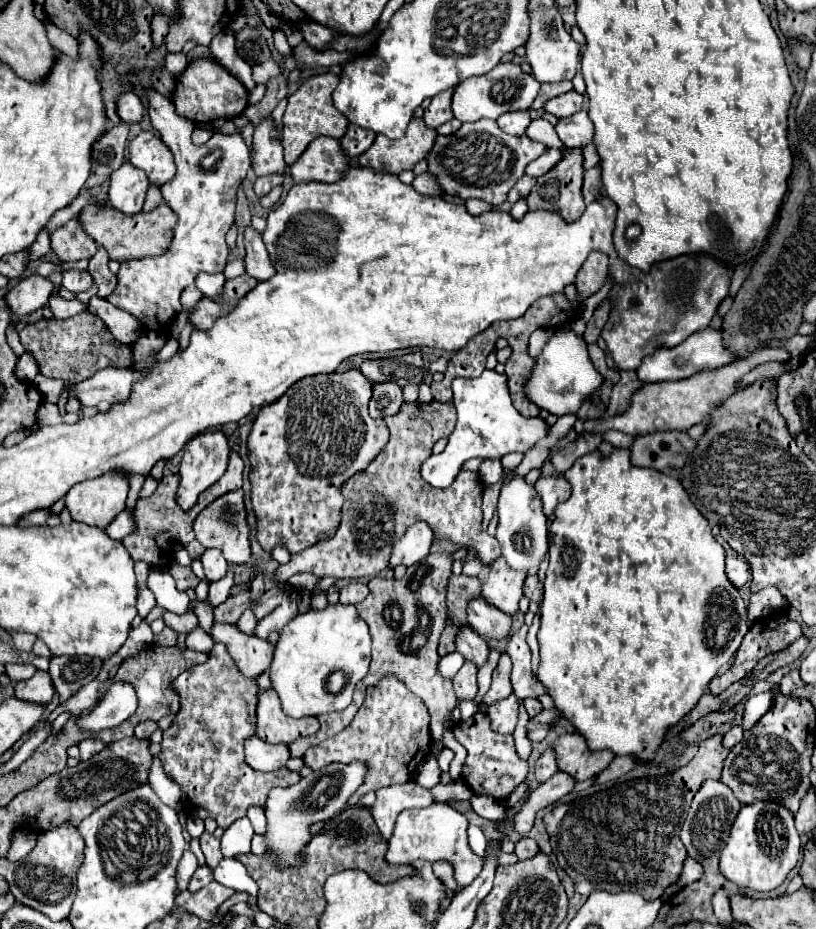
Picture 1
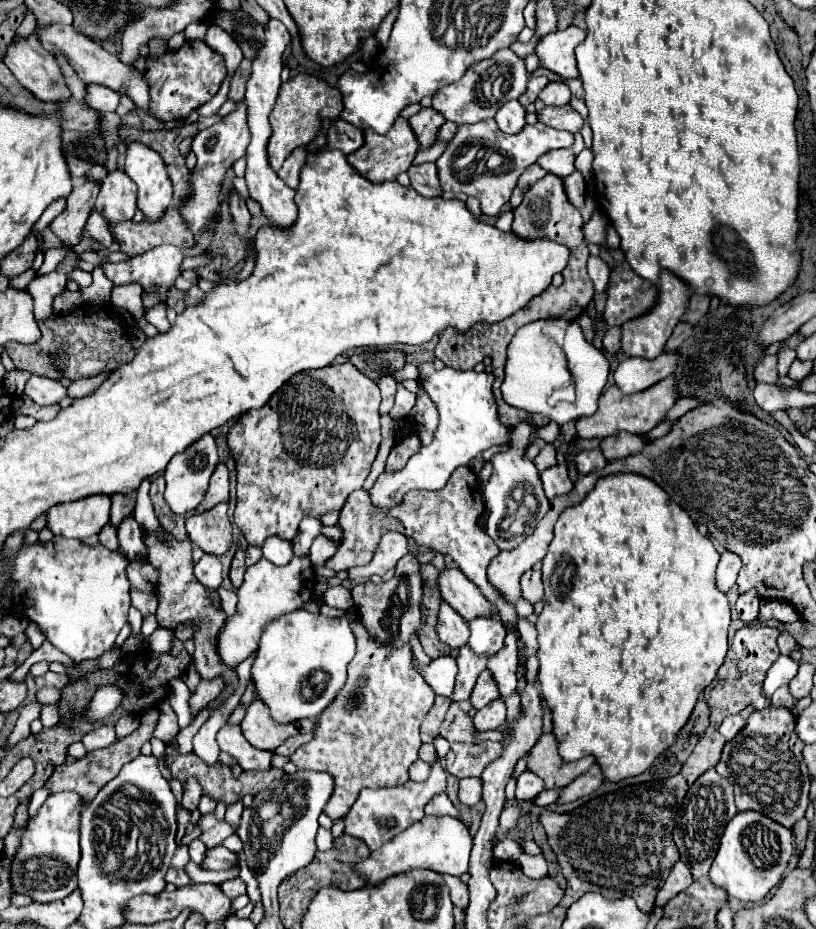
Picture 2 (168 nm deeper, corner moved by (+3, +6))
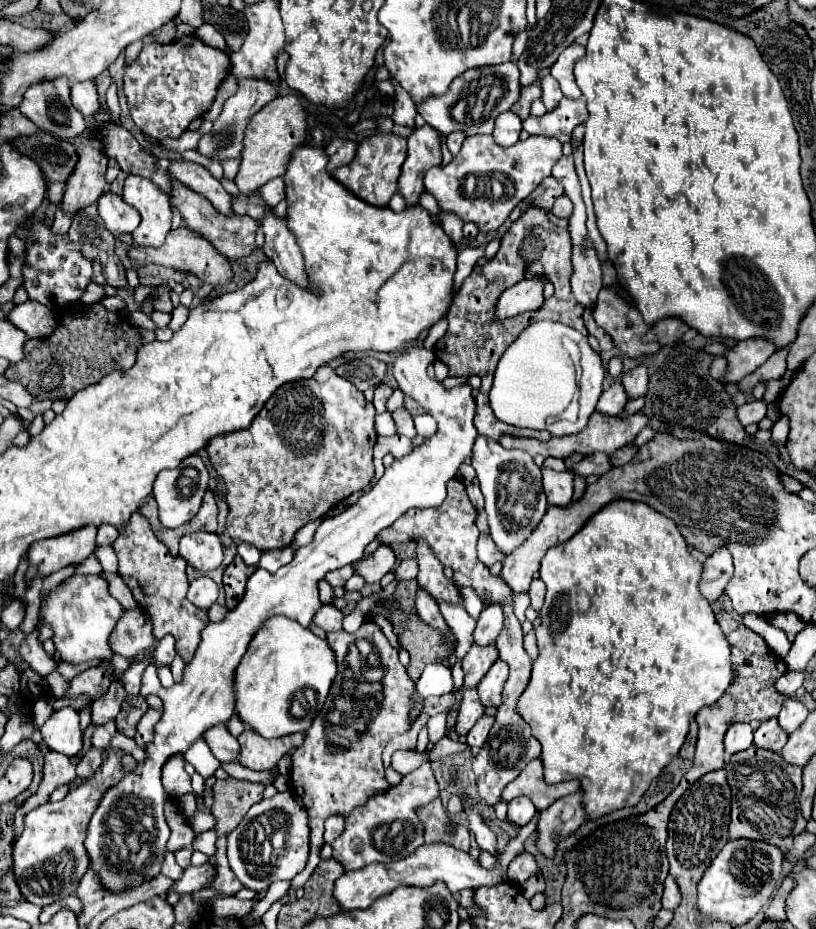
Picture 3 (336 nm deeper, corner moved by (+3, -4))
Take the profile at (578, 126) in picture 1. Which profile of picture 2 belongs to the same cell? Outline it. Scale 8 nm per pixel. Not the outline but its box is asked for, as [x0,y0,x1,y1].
[537,104,583,134]

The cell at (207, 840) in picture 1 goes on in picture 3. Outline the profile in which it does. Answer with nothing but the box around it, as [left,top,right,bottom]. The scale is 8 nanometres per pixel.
[213,778,263,836]

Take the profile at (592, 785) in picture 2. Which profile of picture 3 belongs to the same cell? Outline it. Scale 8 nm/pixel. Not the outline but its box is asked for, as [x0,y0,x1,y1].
[537,790,587,858]

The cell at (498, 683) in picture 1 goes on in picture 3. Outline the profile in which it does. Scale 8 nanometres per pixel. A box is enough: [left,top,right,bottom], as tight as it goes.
[455,688,485,734]

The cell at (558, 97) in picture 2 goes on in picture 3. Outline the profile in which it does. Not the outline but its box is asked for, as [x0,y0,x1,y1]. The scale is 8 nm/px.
[541,76,563,110]

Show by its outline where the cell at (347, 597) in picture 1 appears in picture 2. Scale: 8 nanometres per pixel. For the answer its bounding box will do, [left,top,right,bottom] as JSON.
[323,586,353,610]

